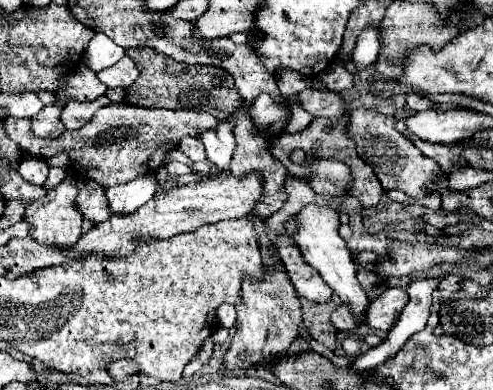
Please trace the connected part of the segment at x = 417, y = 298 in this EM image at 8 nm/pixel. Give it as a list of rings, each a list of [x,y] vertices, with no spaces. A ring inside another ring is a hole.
[[[439,279],[413,281],[407,289],[409,303],[401,311],[397,325],[385,335],[385,339],[377,347],[371,347],[369,351],[353,357],[349,367],[357,373],[365,373],[367,369],[377,369],[377,365],[383,365],[389,357],[399,353],[409,337],[423,331],[427,325],[427,319],[429,319],[431,293],[437,287],[437,283],[439,283]]]

